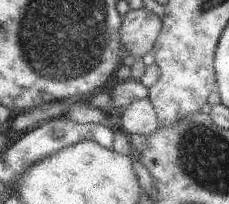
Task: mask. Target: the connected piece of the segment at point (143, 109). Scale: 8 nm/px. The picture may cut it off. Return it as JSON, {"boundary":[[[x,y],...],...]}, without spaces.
{"boundary":[[[140,98],[125,108],[121,128],[128,136],[139,134],[148,137],[156,130],[156,112],[148,98]]]}

